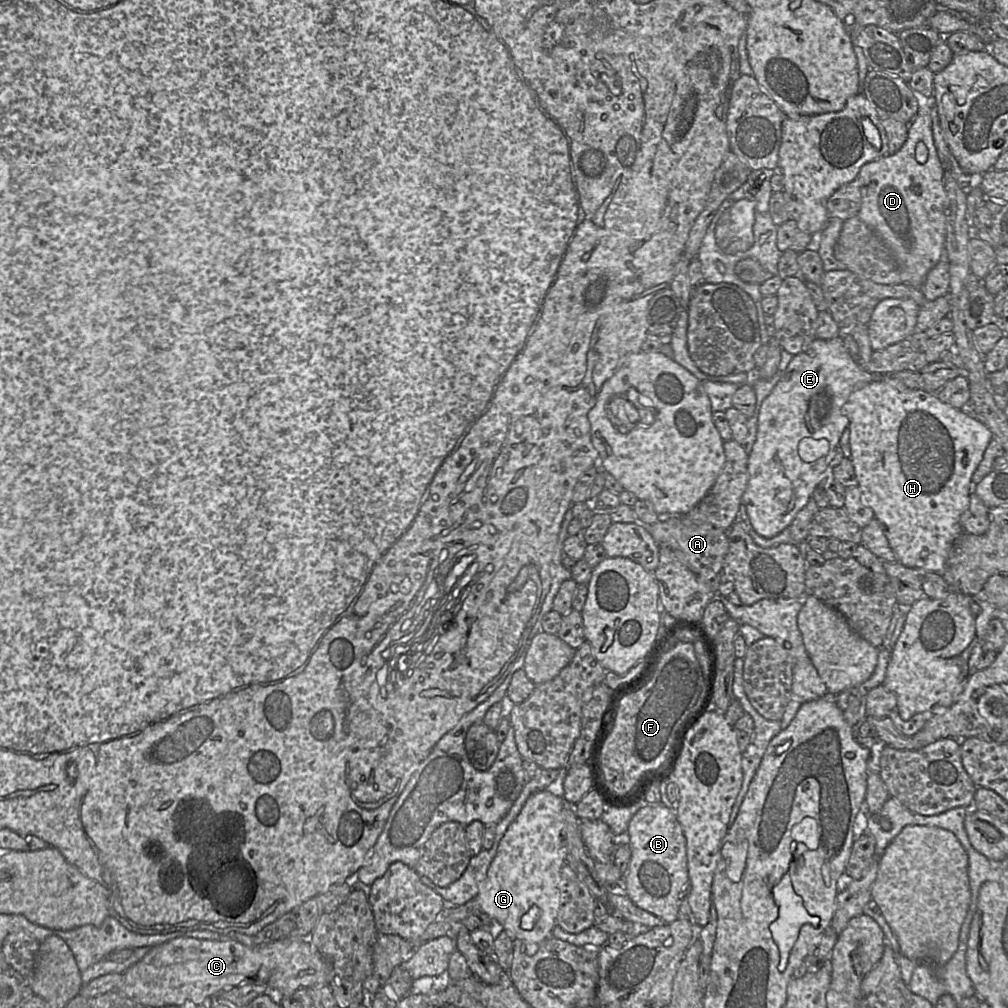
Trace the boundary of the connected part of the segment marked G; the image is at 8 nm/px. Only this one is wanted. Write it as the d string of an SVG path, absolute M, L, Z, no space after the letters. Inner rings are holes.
M546 790L531 795L500 840L496 855L489 866L486 878L480 884L477 896L463 905L443 908L419 938L419 945L446 935L455 923L461 922L473 913L486 913L493 922L502 926L513 941L522 942L525 953L535 954L539 944L551 937L556 925L560 904L561 869L566 863L566 803L563 797Z

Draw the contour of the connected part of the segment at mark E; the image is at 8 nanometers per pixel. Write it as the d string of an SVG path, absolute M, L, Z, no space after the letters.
M842 336L829 340L815 338L804 351L793 355L782 377L760 406L756 439L748 454L748 482L742 503L753 529L759 535L772 538L791 525L797 513L812 498L819 480L828 474L828 463L835 454L843 431L849 426L849 419L842 408L850 394L859 386L882 377L893 377L911 389L934 393L920 372L907 369L892 374L872 374L860 368L846 350Z

